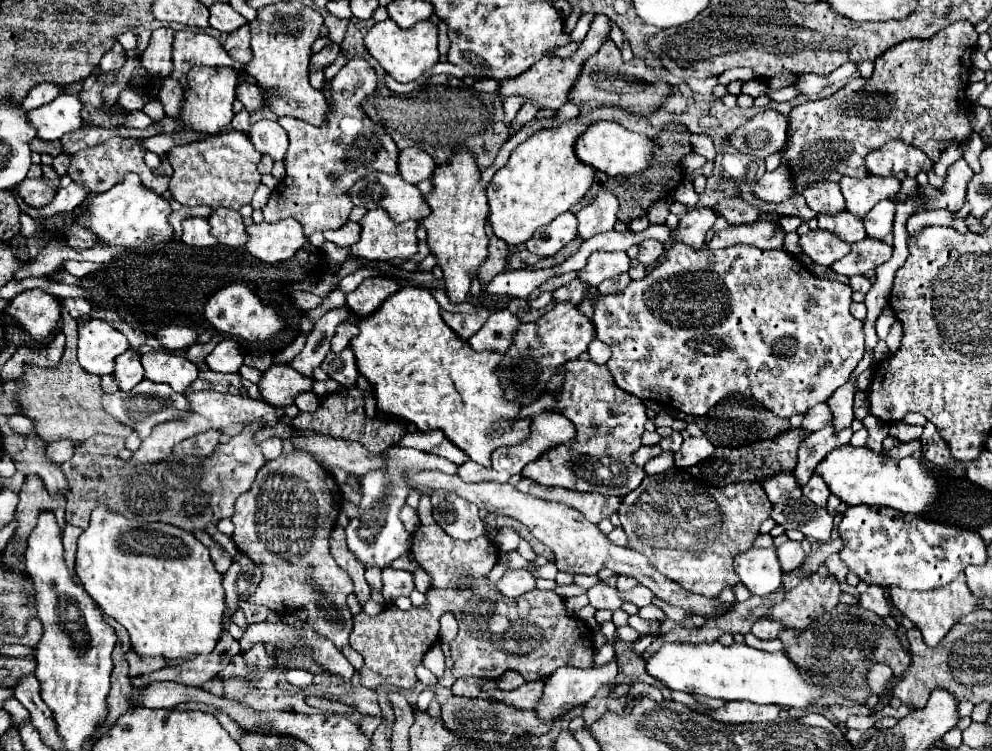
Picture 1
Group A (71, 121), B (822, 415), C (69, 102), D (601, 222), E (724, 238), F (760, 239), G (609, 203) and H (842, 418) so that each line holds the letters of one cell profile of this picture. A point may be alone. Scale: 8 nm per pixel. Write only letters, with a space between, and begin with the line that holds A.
A C
B
D G
E F
H

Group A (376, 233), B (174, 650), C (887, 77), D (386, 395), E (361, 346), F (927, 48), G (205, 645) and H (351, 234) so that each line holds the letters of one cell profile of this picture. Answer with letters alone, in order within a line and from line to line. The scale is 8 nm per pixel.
A
B G
C F
D E
H

